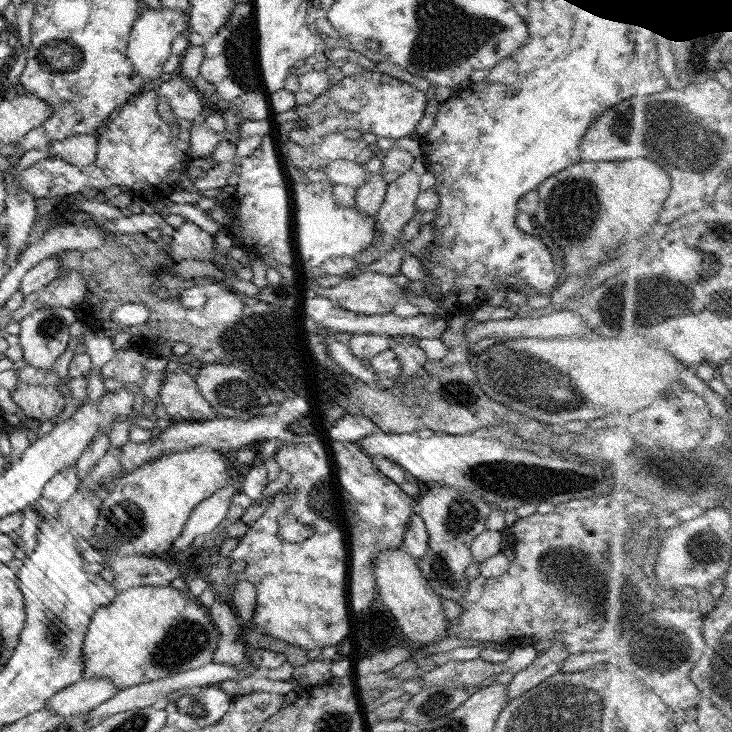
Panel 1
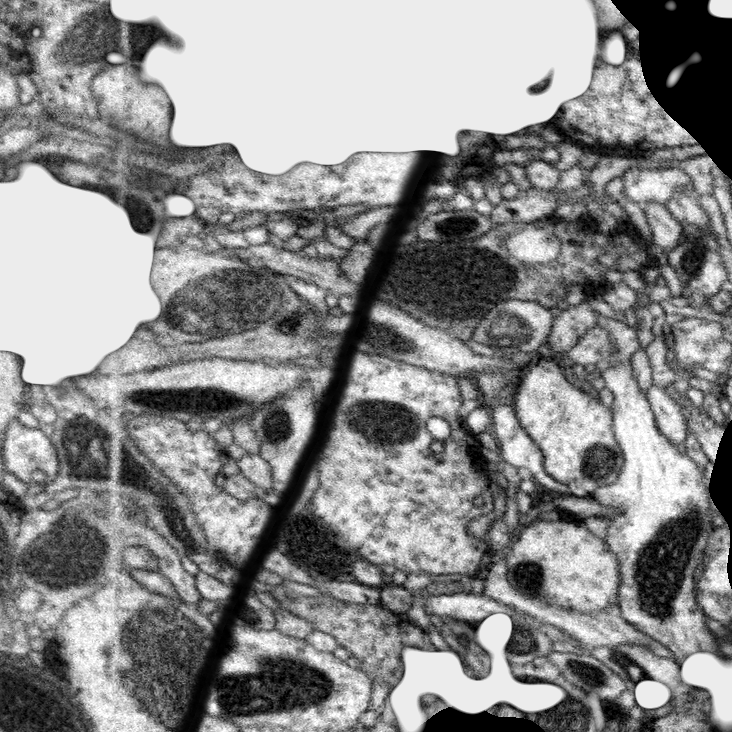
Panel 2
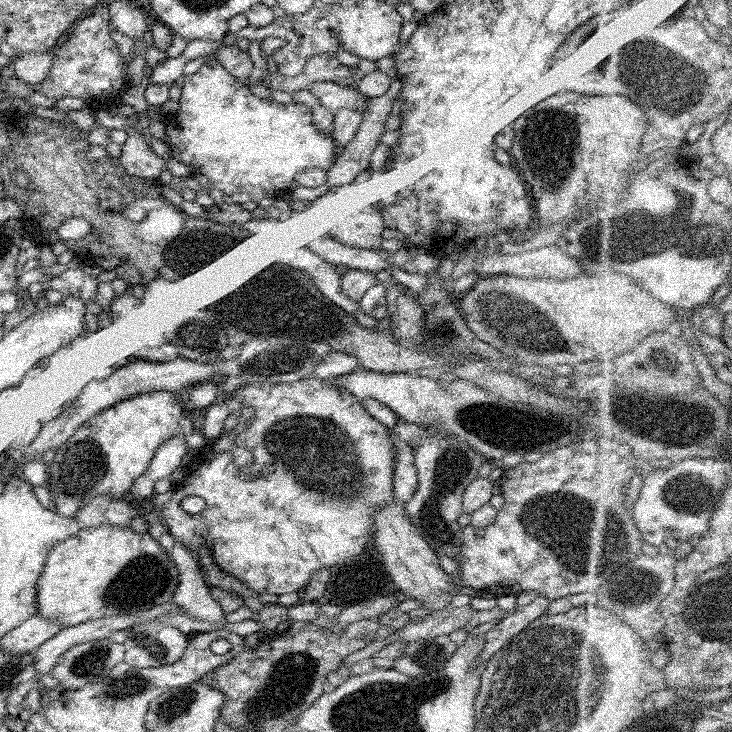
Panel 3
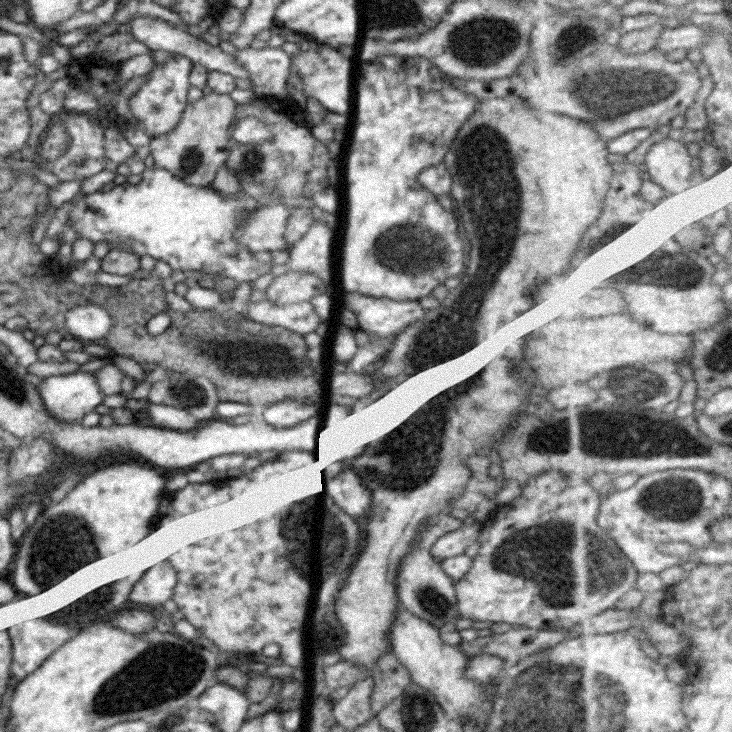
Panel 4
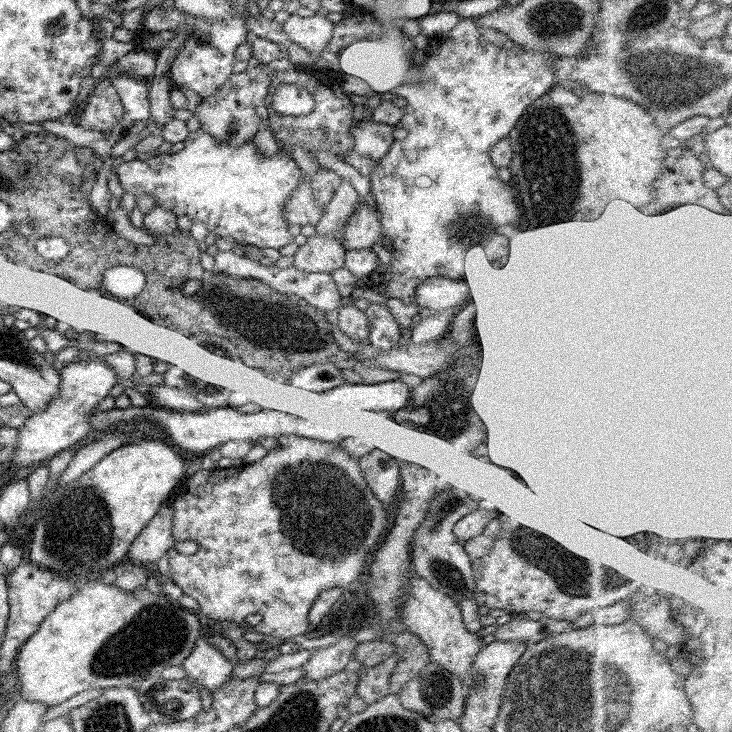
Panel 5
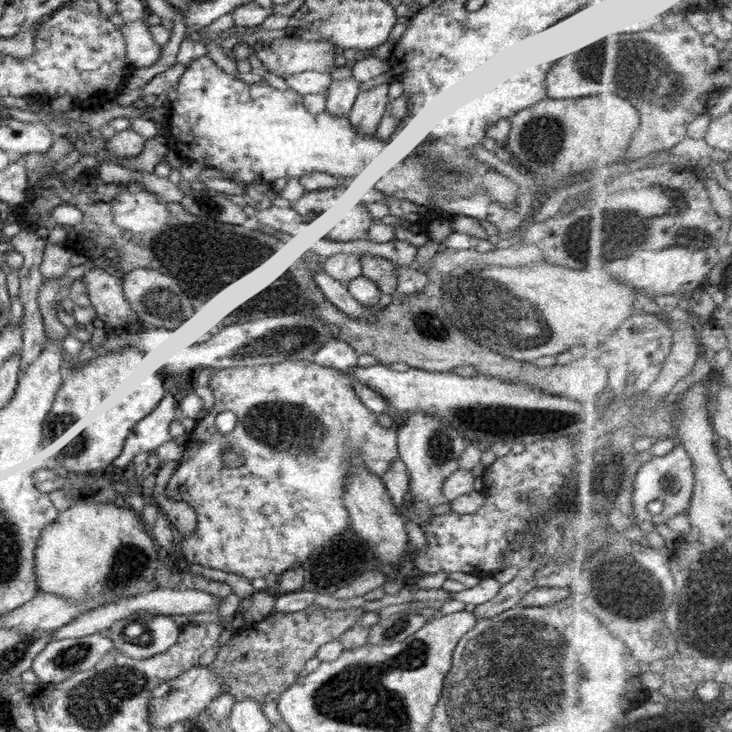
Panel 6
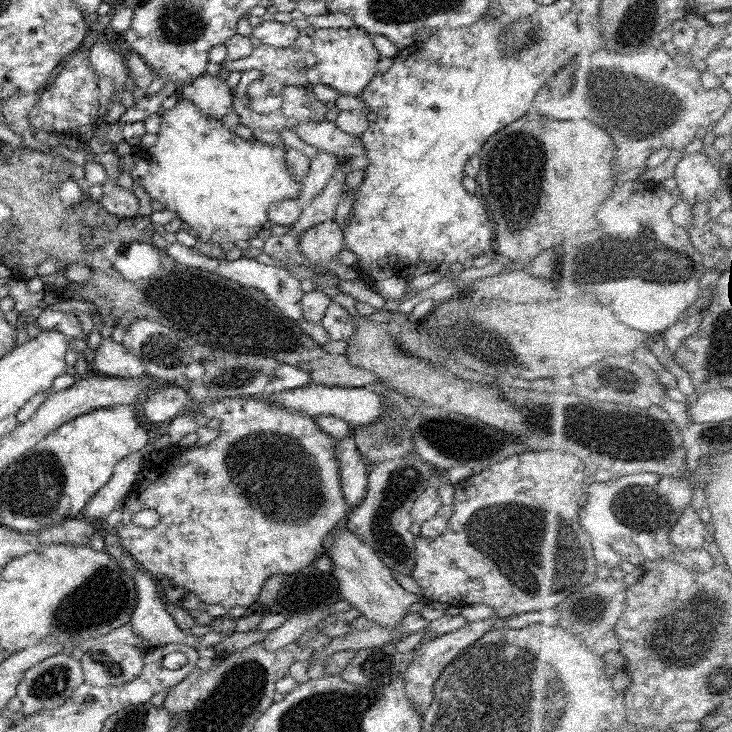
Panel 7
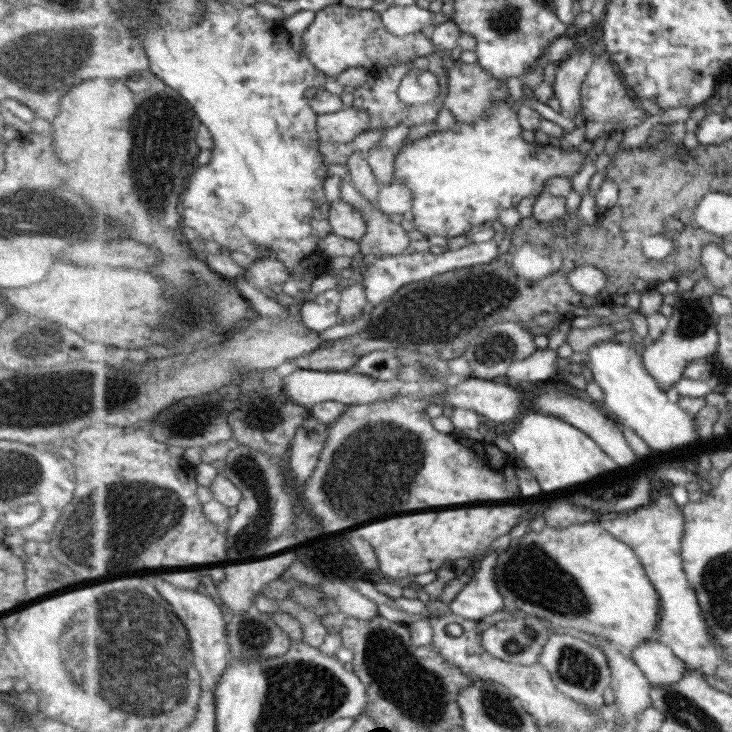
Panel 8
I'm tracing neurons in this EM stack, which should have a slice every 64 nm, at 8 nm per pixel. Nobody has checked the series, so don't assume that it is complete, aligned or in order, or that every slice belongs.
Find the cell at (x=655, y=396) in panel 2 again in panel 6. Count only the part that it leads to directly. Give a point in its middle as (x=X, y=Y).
(x=1, y=392)

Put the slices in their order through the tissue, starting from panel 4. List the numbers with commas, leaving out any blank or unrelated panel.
4, 5, 8, 7, 3, 1, 6, 2

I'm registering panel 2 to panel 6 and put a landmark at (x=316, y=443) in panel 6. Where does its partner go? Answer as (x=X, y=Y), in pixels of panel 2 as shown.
(x=342, y=433)

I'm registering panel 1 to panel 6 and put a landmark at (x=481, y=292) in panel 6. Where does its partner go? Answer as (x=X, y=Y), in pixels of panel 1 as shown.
(x=511, y=361)

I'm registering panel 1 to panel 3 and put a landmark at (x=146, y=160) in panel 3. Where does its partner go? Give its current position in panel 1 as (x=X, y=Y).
(x=201, y=245)

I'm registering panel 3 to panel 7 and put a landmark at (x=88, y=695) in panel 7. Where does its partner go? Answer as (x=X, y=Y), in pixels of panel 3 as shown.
(x=131, y=678)

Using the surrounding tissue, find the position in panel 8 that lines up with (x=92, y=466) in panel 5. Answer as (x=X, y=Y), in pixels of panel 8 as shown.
(x=606, y=452)

